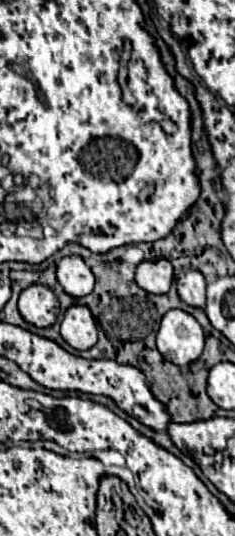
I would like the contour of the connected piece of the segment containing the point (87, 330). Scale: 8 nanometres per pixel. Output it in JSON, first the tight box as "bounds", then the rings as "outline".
{"bounds":[61,305,97,349],"outline":[[[73,305],[61,321],[61,337],[75,349],[91,349],[97,343],[97,325],[85,305]]]}

